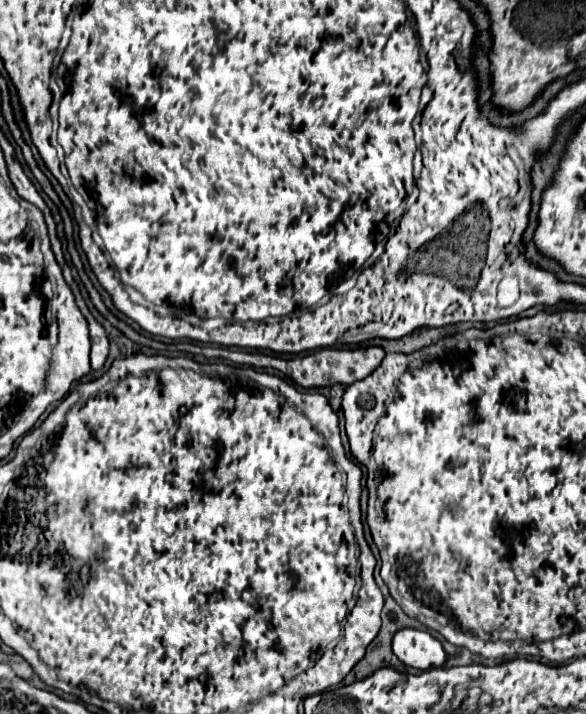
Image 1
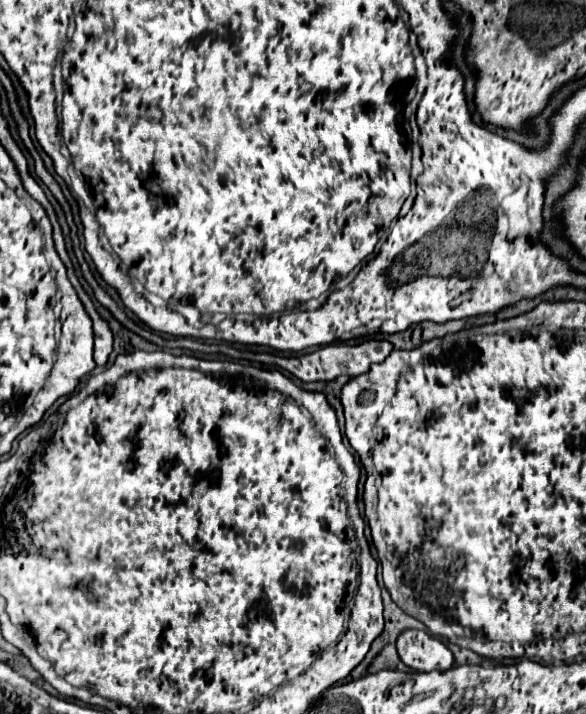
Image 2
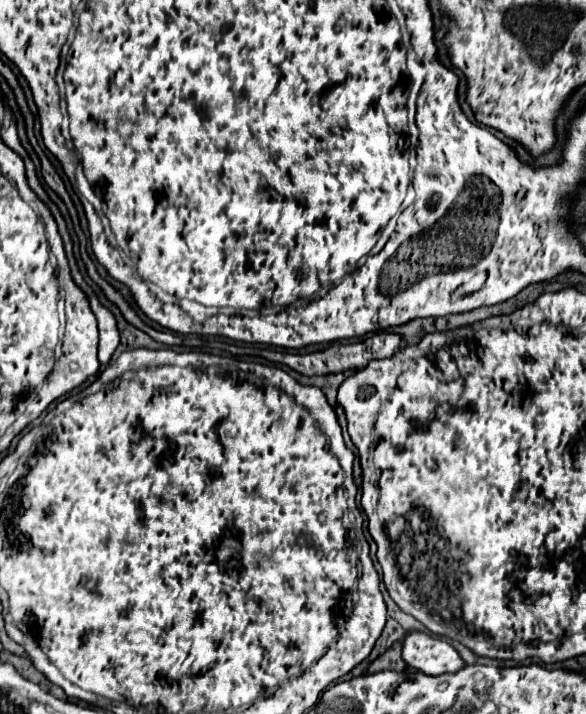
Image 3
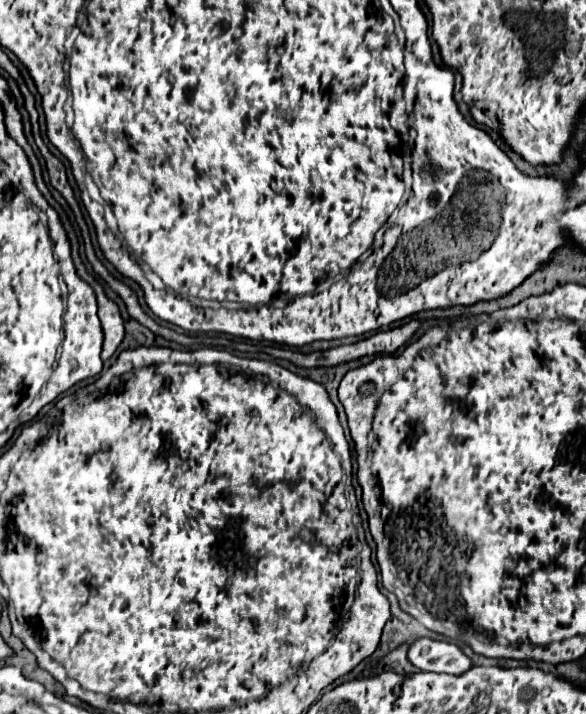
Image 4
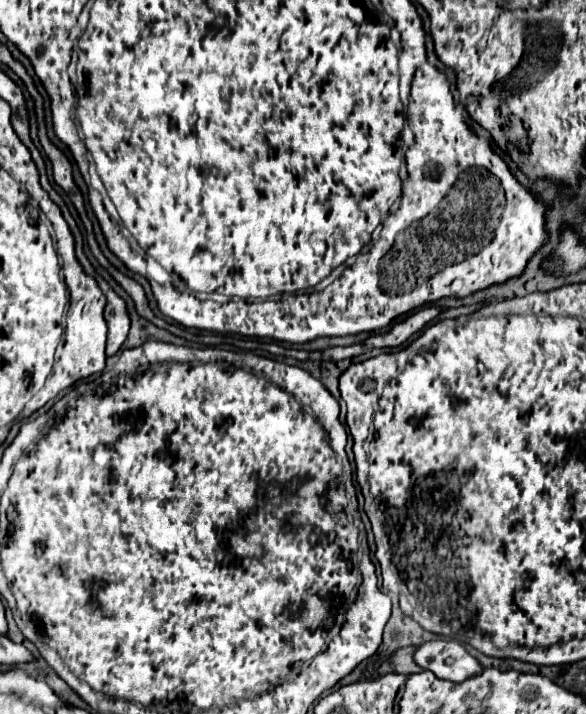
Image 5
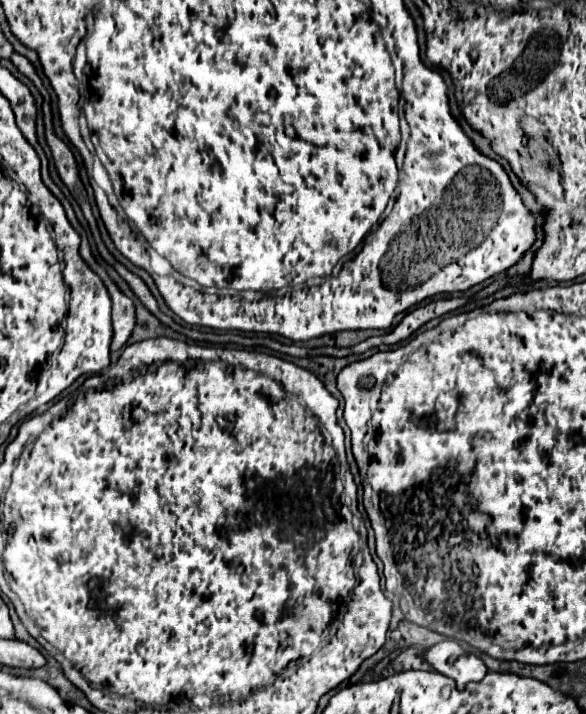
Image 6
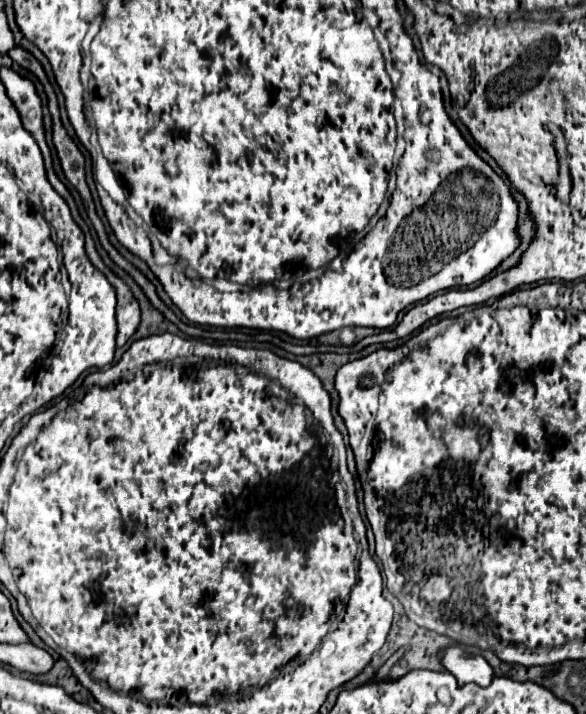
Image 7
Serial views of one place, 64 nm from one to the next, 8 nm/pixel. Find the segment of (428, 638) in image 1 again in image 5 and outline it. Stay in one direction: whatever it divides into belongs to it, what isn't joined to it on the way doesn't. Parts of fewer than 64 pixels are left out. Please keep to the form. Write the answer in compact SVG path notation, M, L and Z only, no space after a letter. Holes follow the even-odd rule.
M434 640L420 644L414 652L414 662L420 668L452 682L462 682L482 670L476 658L472 658L456 640Z

